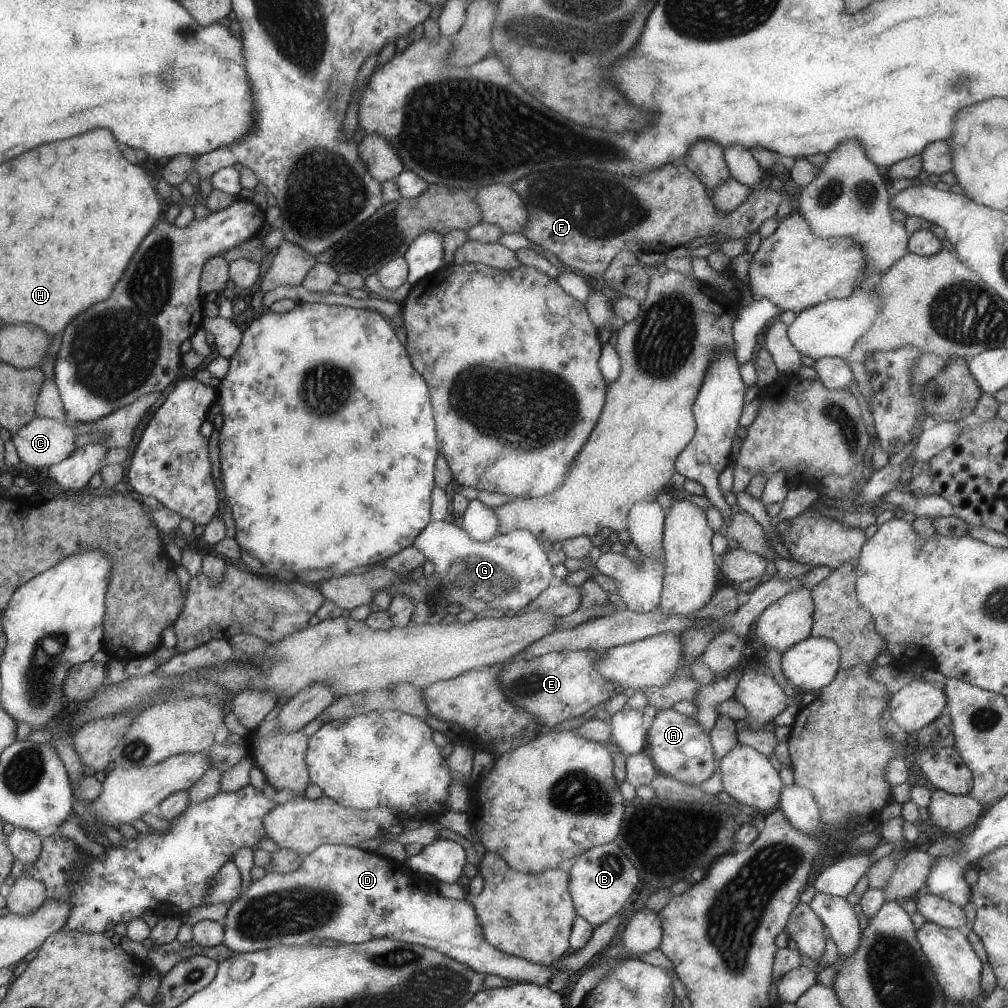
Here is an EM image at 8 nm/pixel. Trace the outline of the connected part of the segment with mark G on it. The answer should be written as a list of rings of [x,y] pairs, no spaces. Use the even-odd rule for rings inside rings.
[[[432,521],[412,545],[434,563],[435,572],[449,591],[451,604],[461,604],[475,614],[486,610],[484,606],[498,606],[506,615],[518,614],[523,611],[522,606],[526,607],[547,591],[552,578],[546,552],[535,534],[525,529],[478,543],[452,523]],[[476,596],[482,598],[482,608],[476,605]]]

